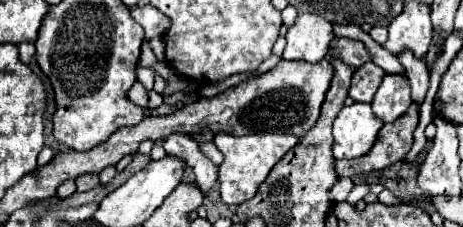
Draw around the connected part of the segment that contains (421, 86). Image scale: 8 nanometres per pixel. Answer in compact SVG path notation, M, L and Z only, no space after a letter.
M403 52L397 58L399 58L399 62L403 64L403 68L407 72L407 78L409 78L409 84L411 84L413 102L417 102L421 106L423 100L425 100L427 88L429 88L429 68L425 66L423 60L415 60L415 56L411 52Z

